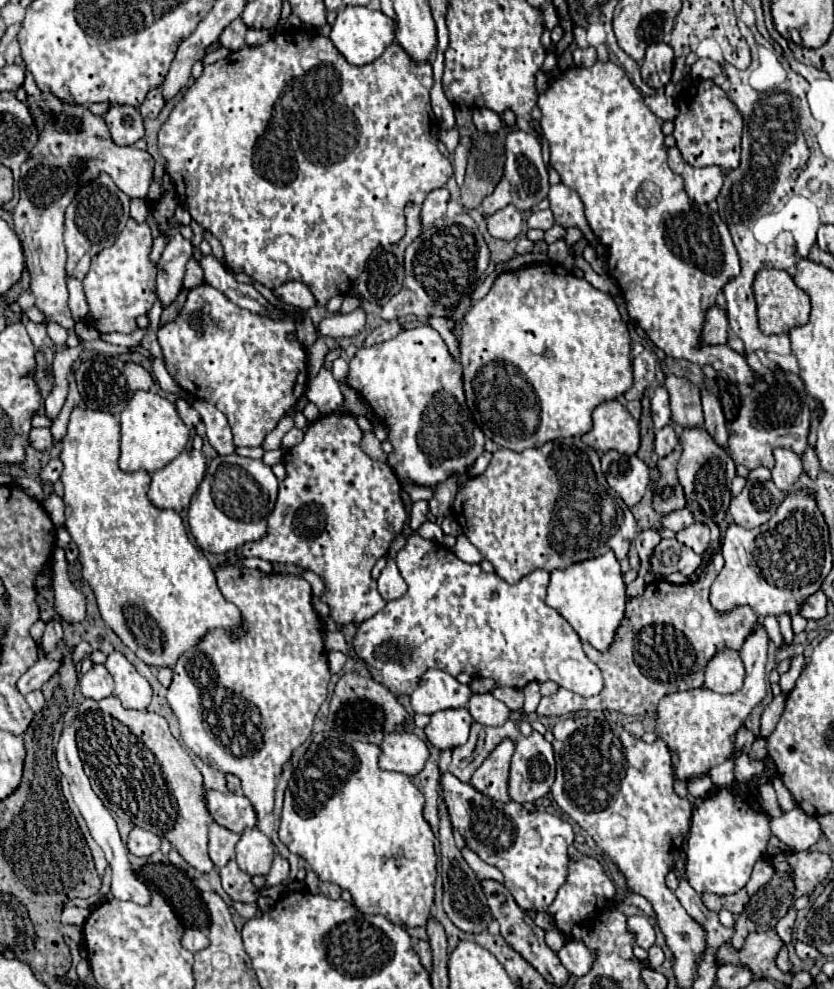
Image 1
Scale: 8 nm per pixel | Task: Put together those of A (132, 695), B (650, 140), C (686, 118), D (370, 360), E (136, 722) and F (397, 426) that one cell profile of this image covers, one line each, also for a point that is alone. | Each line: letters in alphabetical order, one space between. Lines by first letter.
A
B
C
D F
E

